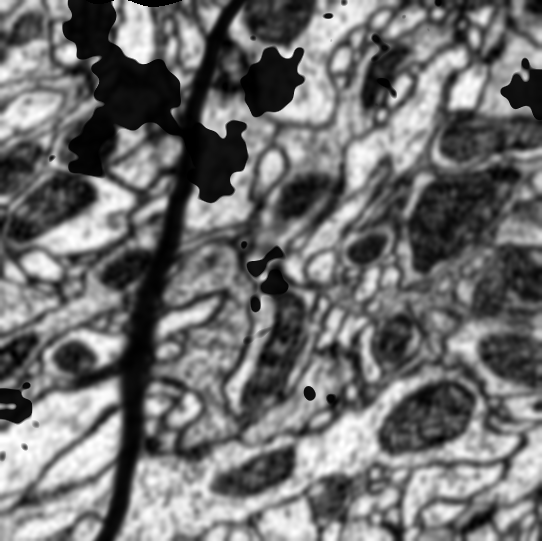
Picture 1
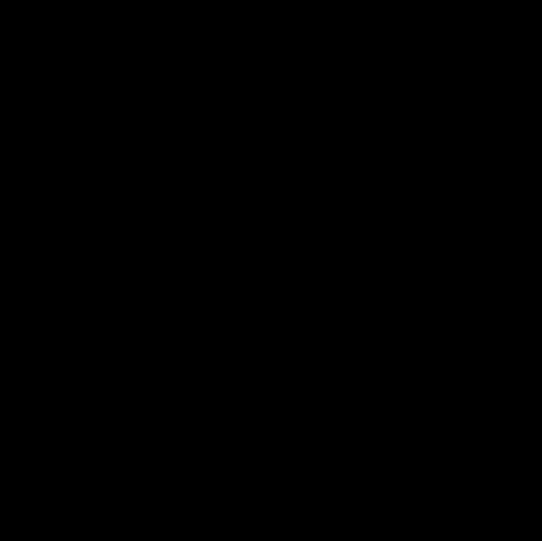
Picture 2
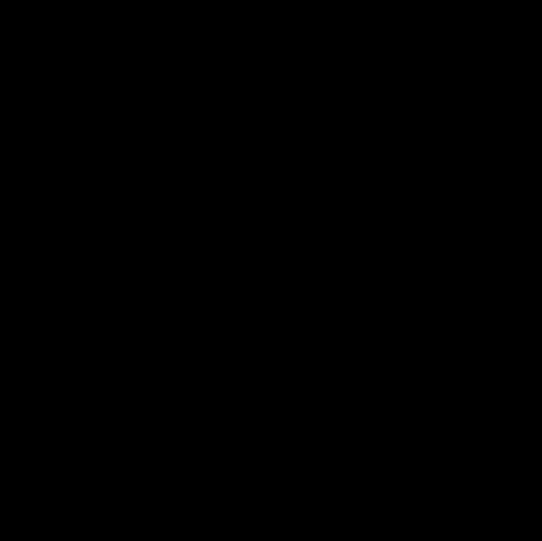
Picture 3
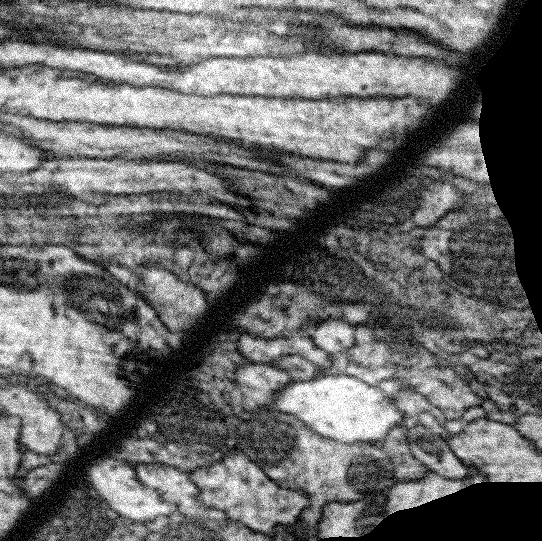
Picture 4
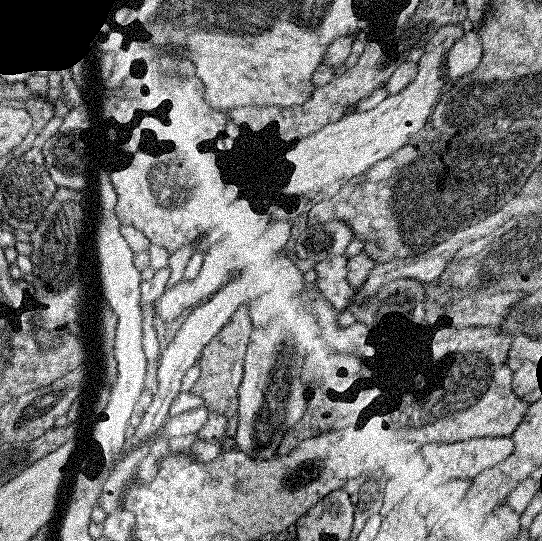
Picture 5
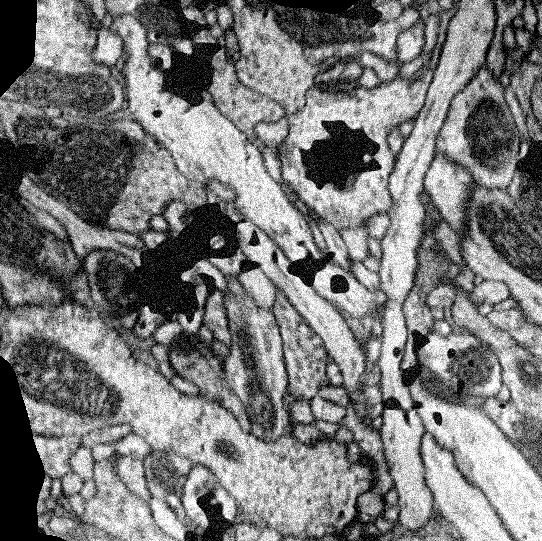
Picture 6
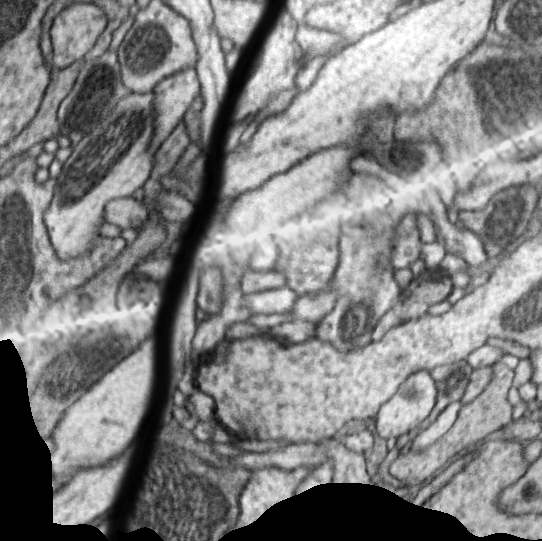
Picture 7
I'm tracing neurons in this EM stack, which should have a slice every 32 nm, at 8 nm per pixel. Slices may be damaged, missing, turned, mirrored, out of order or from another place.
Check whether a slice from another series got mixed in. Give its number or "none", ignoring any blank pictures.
4

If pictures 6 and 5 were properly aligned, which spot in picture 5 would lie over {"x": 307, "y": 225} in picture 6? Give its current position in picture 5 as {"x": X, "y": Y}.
{"x": 208, "y": 249}

